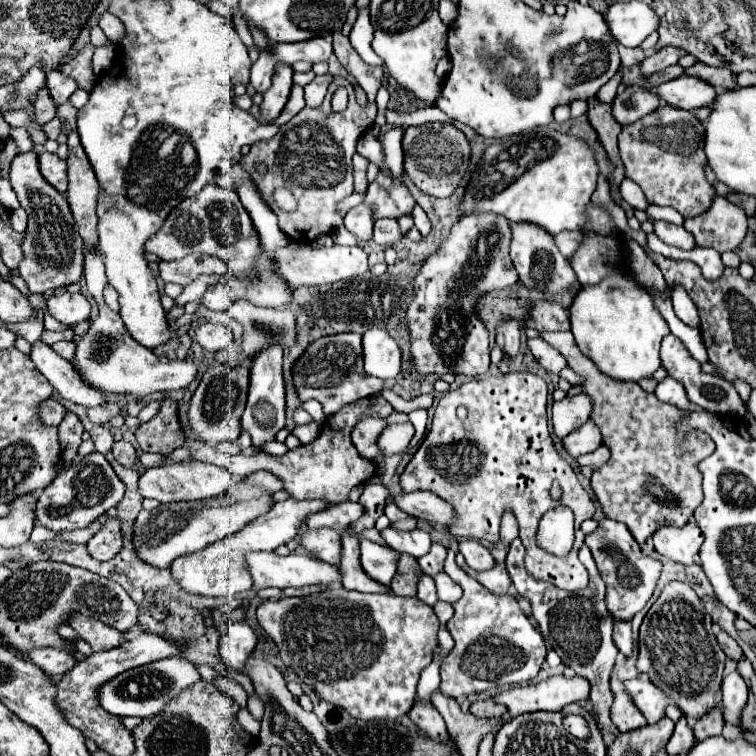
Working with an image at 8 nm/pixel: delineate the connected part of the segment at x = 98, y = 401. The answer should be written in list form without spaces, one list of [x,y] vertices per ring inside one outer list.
[[[37,341],[33,345],[31,359],[37,365],[37,369],[47,377],[47,381],[59,391],[63,399],[83,407],[99,407],[107,403],[107,397],[103,391],[97,391],[95,387],[85,385],[81,379],[81,373],[75,371],[73,363],[59,357],[43,341]]]

